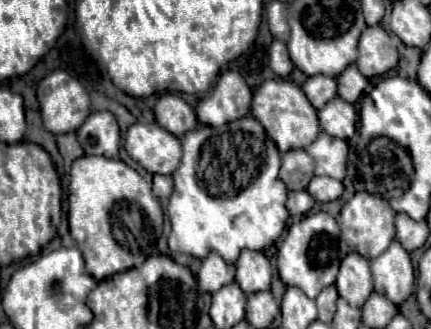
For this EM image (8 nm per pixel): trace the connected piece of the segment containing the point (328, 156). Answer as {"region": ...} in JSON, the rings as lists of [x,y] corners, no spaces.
{"region":[[[320,132],[316,142],[306,146],[306,152],[316,162],[314,174],[330,176],[330,178],[336,178],[336,180],[344,178],[346,160],[348,160],[348,144],[344,140],[328,136],[326,132]]]}

